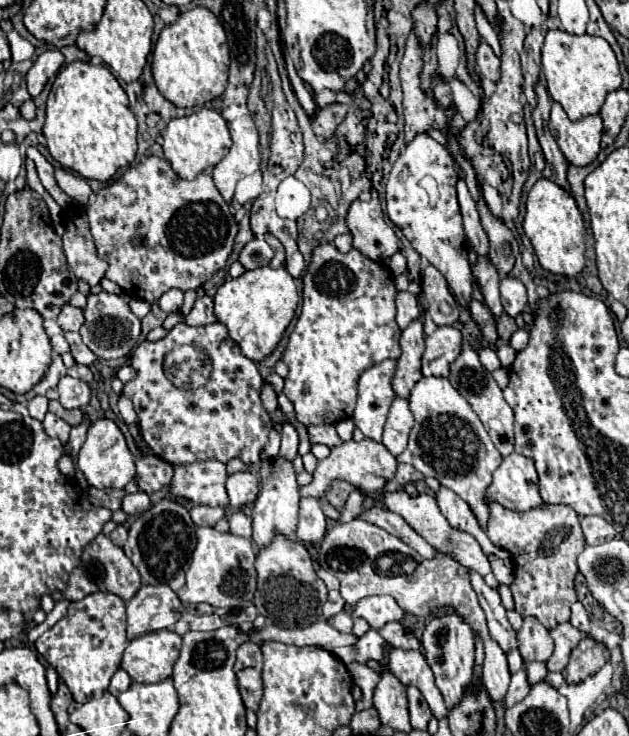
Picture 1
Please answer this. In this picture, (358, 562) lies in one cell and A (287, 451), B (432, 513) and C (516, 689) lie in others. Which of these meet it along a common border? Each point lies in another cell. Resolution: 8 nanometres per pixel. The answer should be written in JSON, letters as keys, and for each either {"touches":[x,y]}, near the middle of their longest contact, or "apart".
{"A":"apart","B":{"touches":[452,558]},"C":{"touches":[508,688]}}

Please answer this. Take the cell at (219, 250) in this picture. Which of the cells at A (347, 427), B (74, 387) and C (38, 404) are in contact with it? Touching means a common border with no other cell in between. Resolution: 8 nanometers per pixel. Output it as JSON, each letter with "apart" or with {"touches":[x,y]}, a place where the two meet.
{"A":"apart","B":"apart","C":"apart"}

